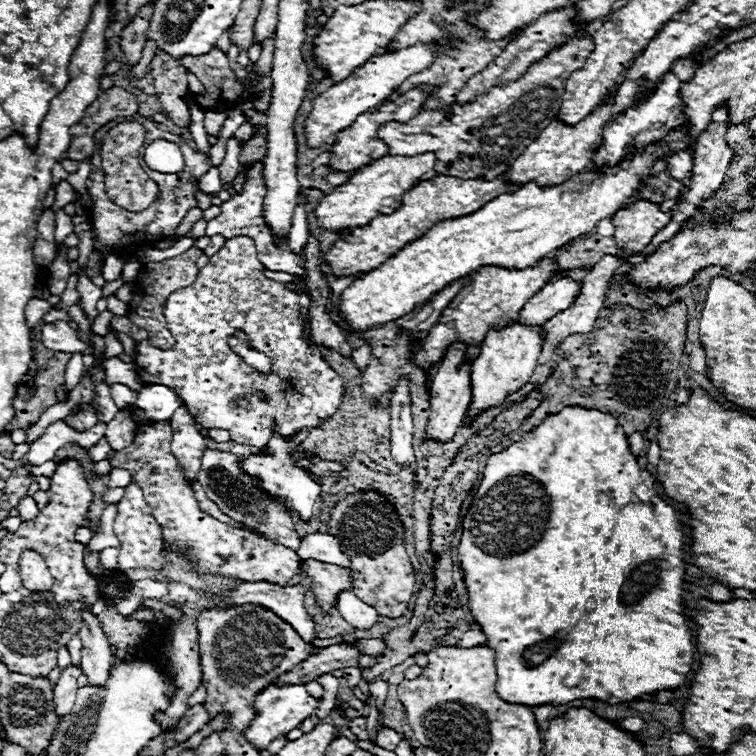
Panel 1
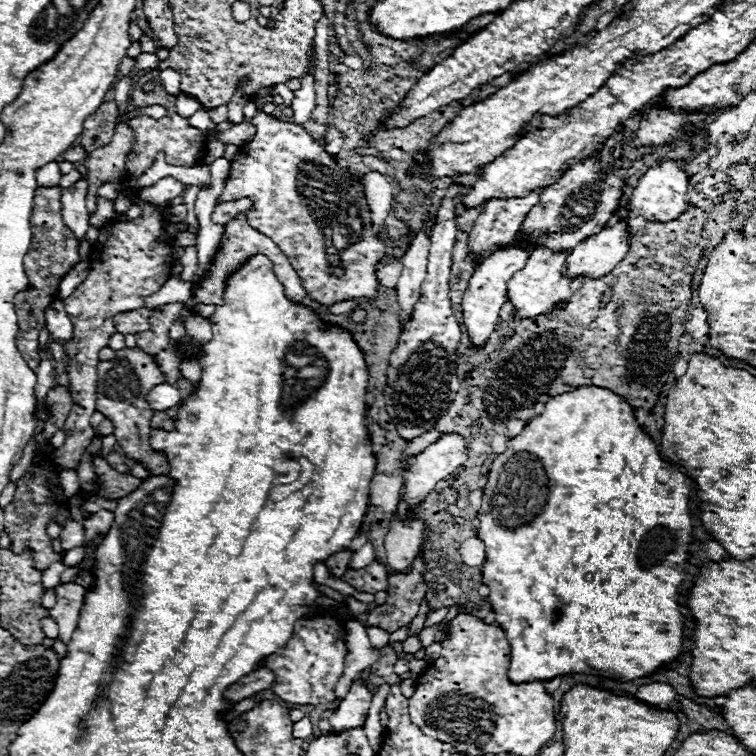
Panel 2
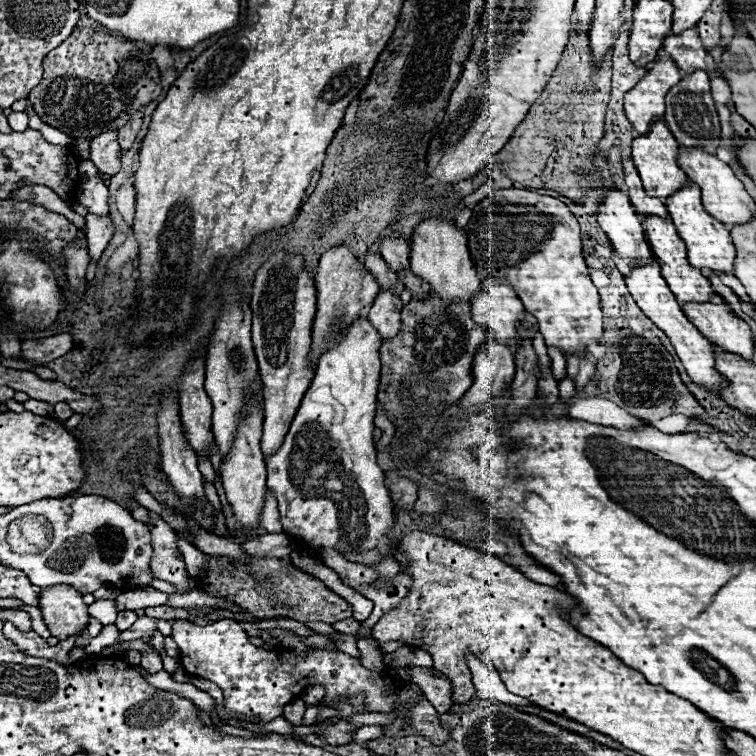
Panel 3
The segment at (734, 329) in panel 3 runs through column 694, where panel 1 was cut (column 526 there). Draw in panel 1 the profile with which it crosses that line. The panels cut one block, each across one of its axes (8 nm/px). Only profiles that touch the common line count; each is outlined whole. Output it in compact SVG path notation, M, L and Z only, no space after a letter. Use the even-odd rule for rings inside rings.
M568 276L548 282L538 294L534 294L534 298L530 298L530 302L526 302L526 306L520 310L518 322L526 326L542 326L552 316L566 310L578 296L578 290L580 282Z

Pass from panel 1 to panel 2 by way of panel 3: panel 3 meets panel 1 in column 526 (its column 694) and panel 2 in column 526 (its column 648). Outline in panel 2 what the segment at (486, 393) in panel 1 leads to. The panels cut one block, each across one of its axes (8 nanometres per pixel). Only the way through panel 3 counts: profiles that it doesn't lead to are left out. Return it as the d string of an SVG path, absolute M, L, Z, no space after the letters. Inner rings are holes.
M538 246L532 250L526 266L514 274L508 282L508 300L514 306L514 314L520 318L534 318L544 312L550 312L558 302L568 302L572 296L572 278L562 276L562 266L566 264L568 252L552 252L550 248Z

